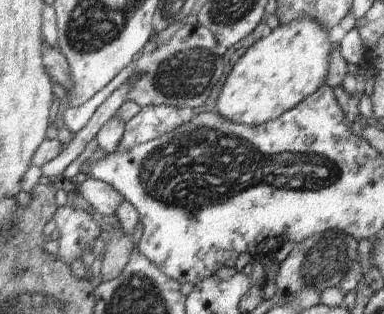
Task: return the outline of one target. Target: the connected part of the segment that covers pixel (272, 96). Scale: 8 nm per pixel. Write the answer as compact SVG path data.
M305 17L293 19L291 23L280 23L267 37L253 43L234 64L222 85L215 111L233 123L255 127L277 119L286 111L293 109L326 83L329 71L329 55L333 51L330 32L321 23L317 23L315 19L305 19Z

